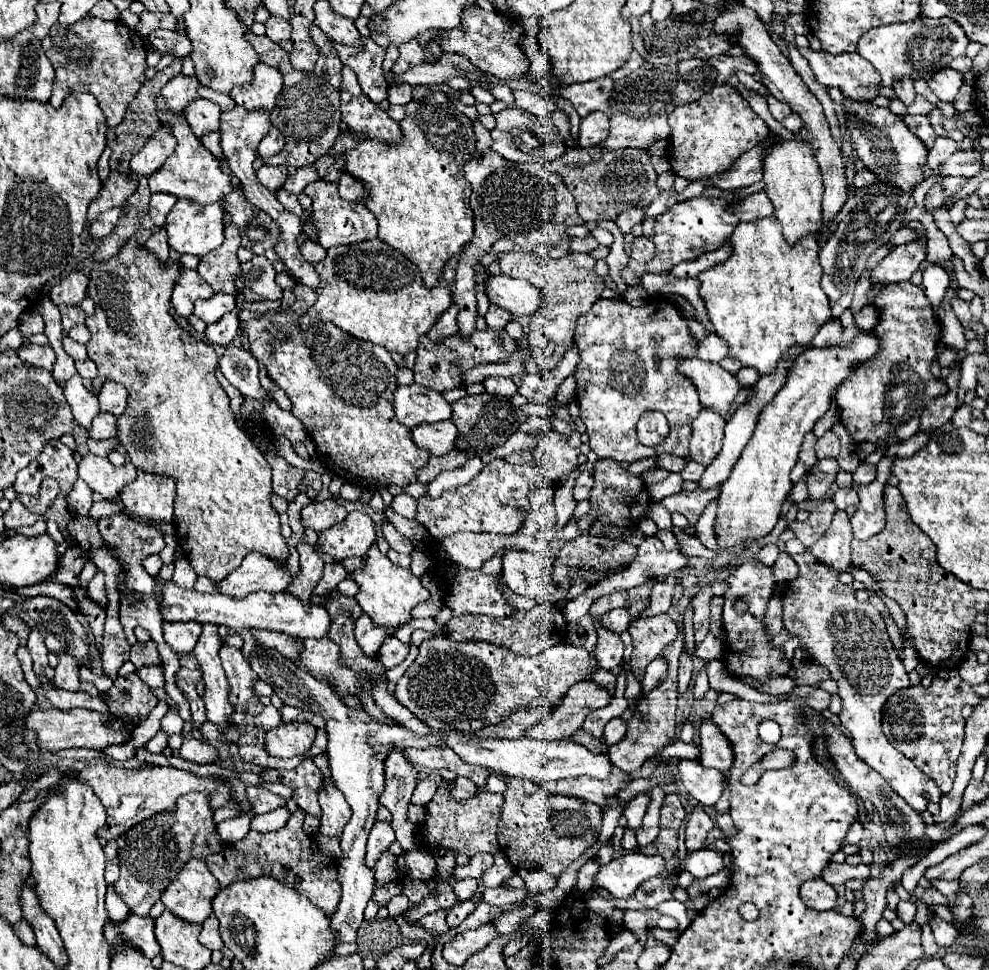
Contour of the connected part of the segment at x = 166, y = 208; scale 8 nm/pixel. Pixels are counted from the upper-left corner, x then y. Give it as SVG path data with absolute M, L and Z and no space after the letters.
M161 192L151 194L149 216L153 218L153 222L155 222L157 228L161 228L165 224L165 216L171 212L171 208L173 208L175 202L177 202L177 198L173 198L171 194L161 194Z

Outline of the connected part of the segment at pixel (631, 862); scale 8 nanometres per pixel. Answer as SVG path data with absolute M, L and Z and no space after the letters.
M629 852L601 866L593 878L593 884L607 890L615 898L627 900L641 882L659 876L663 868L665 862L661 856L643 856L641 852Z

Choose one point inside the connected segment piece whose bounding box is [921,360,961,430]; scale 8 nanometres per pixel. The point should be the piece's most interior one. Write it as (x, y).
(940, 410)

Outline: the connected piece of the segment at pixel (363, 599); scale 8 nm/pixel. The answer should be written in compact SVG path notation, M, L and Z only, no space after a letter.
M373 544L365 556L367 566L363 570L357 570L355 574L351 574L351 578L359 584L361 592L355 596L355 600L359 602L359 606L363 608L365 614L369 614L369 618L373 620L375 626L385 626L391 630L397 630L405 624L409 624L413 620L411 610L425 602L429 598L429 590L423 588L421 580L417 576L411 574L411 570L407 568L399 568L395 566L387 556L383 556L377 548L377 544Z

